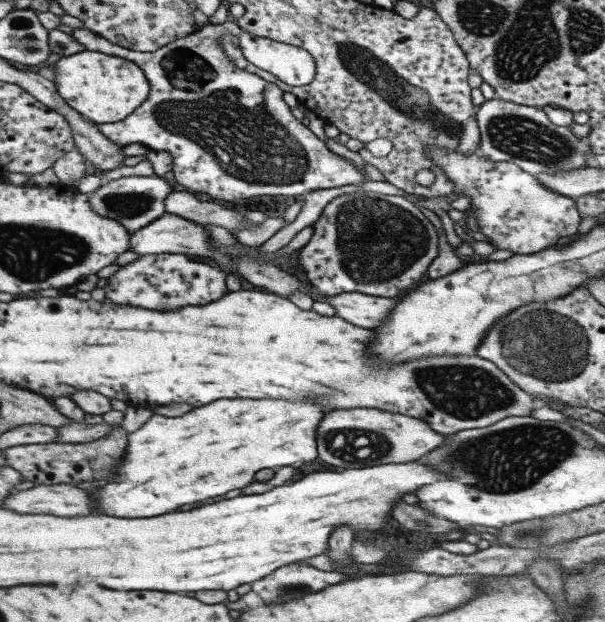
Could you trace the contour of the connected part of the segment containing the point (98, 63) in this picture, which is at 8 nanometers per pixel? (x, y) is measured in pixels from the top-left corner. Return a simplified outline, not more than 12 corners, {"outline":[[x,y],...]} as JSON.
{"outline":[[84,49],[48,73],[93,123],[119,122],[149,95],[134,62]]}

